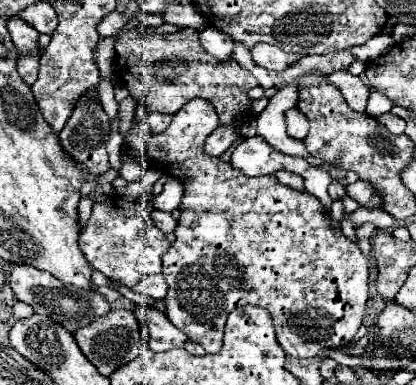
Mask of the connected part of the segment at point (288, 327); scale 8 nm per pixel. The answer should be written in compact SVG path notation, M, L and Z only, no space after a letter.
M196 98L196 100L190 100L188 104L184 104L184 108L180 108L174 114L168 130L164 130L162 134L152 134L152 130L148 128L148 122L146 120L132 122L132 134L128 136L128 140L124 140L124 146L122 146L122 156L134 156L144 170L146 168L160 168L162 172L166 172L170 176L174 172L174 176L180 178L182 184L184 184L184 198L182 198L182 204L180 204L182 214L180 214L180 220L176 224L176 230L174 230L176 240L172 242L172 246L168 248L168 252L162 256L162 274L164 274L164 278L168 282L168 294L164 298L168 320L172 324L176 324L180 330L184 330L190 340L194 340L200 346L204 346L204 350L208 354L216 354L222 348L226 316L234 308L246 306L246 304L264 306L270 312L270 316L274 320L274 326L276 326L276 340L278 340L278 344L284 348L284 352L290 358L314 358L314 356L324 354L326 350L338 350L338 348L350 344L352 338L356 336L358 328L362 326L364 308L366 308L366 300L368 300L368 294L370 294L370 290L368 290L368 262L362 256L358 244L352 242L352 240L348 240L342 232L336 232L330 226L330 222L324 218L324 212L322 212L322 206L320 206L318 198L314 198L312 194L298 192L298 190L294 190L290 186L284 186L274 176L258 176L258 178L244 176L242 172L236 172L234 168L230 168L228 162L222 162L220 158L212 158L212 156L204 154L204 140L218 126L220 126L220 122L218 122L218 116L216 116L214 106L208 100Z

